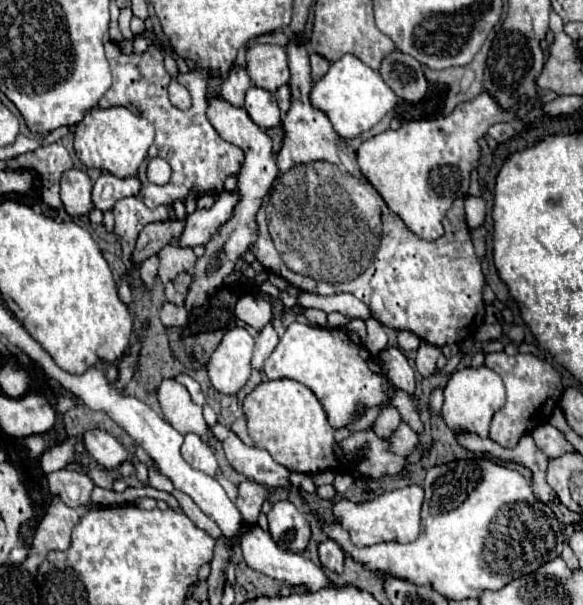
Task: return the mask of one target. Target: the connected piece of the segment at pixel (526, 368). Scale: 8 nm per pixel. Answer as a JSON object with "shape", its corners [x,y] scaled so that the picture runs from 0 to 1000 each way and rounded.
{"shape":[[[842,582],[832,588],[832,605],[846,605],[846,612],[863,625],[870,645],[870,664],[842,698],[842,727],[863,740],[880,740],[901,711],[914,711],[918,704],[942,698],[966,651],[962,625],[942,598],[925,595],[914,585],[870,588],[866,582]]]}

